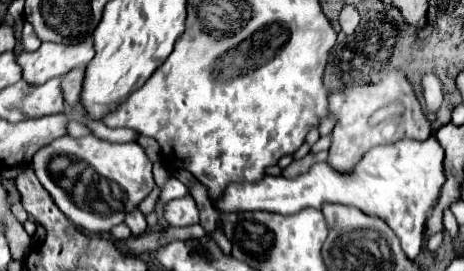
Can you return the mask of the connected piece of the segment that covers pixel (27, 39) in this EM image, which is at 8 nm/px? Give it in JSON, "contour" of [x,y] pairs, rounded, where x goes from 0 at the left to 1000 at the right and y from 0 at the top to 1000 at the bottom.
{"contour":[[[54,81],[50,96],[50,173],[54,188],[75,188],[84,181],[88,166],[88,144],[75,129],[75,107],[67,100],[67,85]]]}

